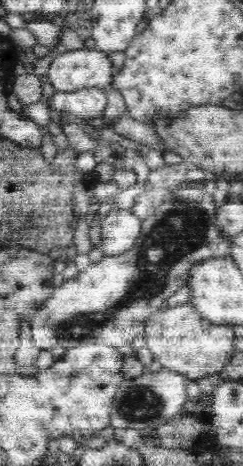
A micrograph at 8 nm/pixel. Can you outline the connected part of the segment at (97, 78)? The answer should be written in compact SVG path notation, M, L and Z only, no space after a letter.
M83 47L64 51L54 58L46 78L55 91L76 91L84 88L108 89L116 75L112 73L110 53Z

